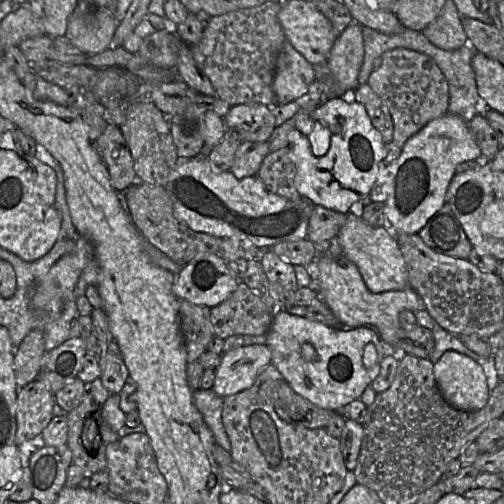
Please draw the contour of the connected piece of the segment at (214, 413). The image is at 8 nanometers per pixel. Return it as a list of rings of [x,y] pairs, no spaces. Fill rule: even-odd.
[[[198,389],[193,392],[193,402],[201,413],[205,424],[211,430],[214,441],[231,453],[231,444],[222,422],[224,399],[211,389]]]

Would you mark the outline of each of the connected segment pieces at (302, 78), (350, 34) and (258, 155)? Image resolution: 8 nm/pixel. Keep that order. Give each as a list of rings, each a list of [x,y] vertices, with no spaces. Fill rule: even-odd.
[[[286,40],[277,59],[273,80],[277,106],[304,100],[313,81],[313,66]]]
[[[352,22],[336,39],[327,58],[334,78],[334,95],[350,95],[359,86],[358,75],[364,60],[362,26]]]
[[[242,142],[237,149],[234,162],[229,171],[238,179],[257,176],[264,158],[269,153],[266,142]]]

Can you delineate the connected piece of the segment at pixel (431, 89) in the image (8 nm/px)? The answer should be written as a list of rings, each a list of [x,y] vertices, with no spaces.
[[[395,48],[381,55],[382,64],[373,70],[366,84],[387,105],[393,121],[393,140],[398,147],[403,148],[406,141],[420,131],[428,122],[448,113],[449,90],[448,83],[435,61],[426,54],[406,48]]]

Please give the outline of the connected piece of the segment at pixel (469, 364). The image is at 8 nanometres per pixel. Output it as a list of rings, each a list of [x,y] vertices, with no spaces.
[[[448,350],[434,364],[437,386],[450,405],[464,411],[483,408],[490,391],[481,365],[459,352]]]

